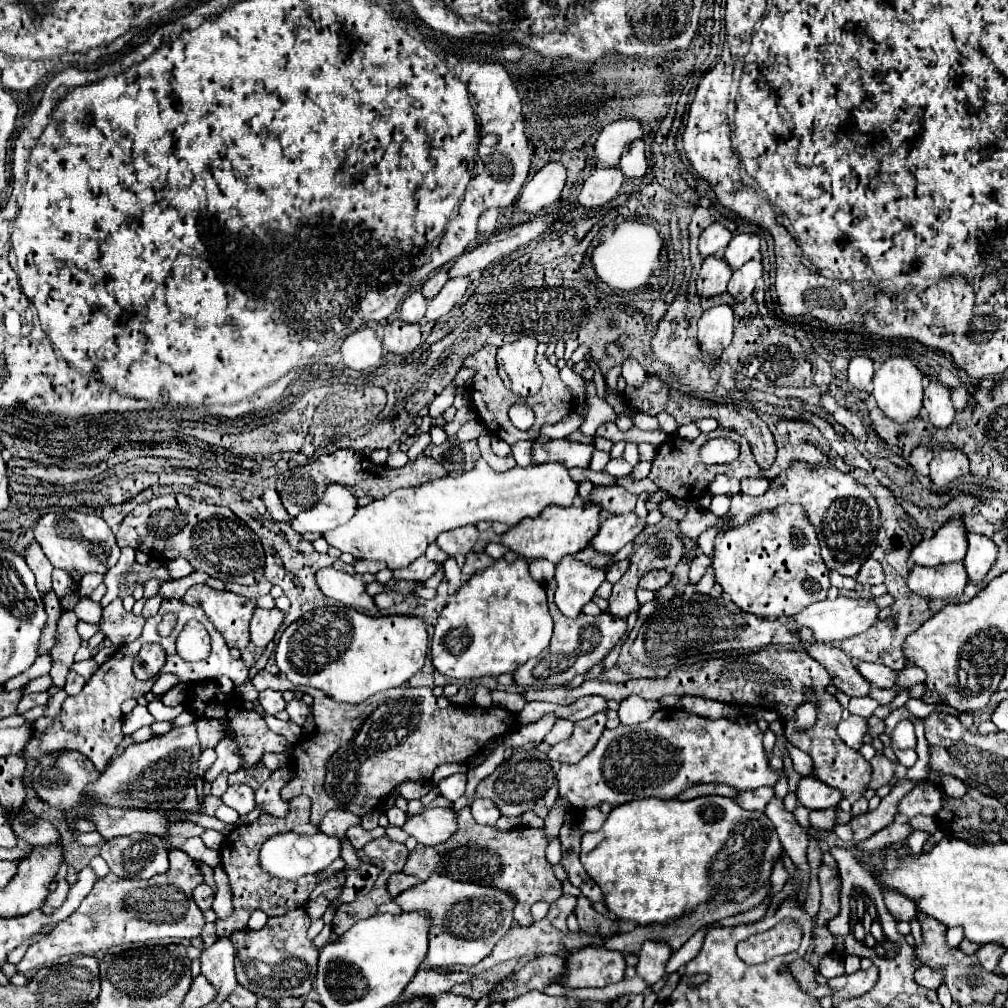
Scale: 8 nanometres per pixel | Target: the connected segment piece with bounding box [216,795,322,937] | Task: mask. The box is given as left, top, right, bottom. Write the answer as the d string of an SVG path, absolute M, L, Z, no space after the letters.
M300 795L300 797L290 801L290 813L288 813L286 819L276 819L272 815L260 815L254 823L240 825L230 835L226 835L226 839L220 847L220 859L222 859L222 867L228 875L228 879L230 879L230 885L232 885L232 901L234 901L236 909L234 909L230 919L216 921L216 933L220 937L230 937L232 933L242 931L242 927L248 925L250 913L256 911L256 909L264 911L268 917L274 917L274 915L288 913L296 907L302 907L308 901L308 897L314 891L314 887L318 885L318 881L322 881L318 875L306 875L306 877L300 877L296 881L282 881L282 879L276 879L276 877L270 877L258 865L260 863L258 861L260 847L270 837L274 837L278 833L288 833L296 825L308 823L308 821L310 821L310 799L306 799L306 795Z

